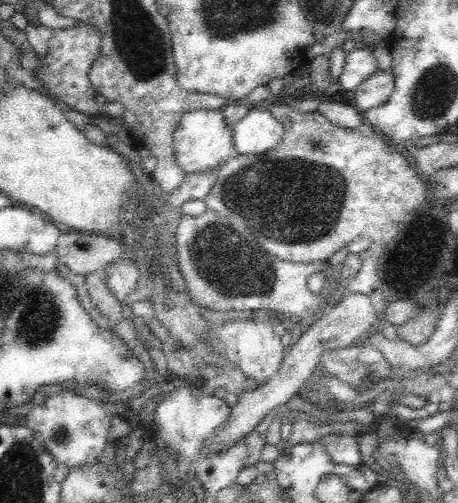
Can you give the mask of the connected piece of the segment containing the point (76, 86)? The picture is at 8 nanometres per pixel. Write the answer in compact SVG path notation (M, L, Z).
M81 21L68 28L59 29L51 37L49 51L40 59L37 70L44 78L45 86L49 91L48 95L63 107L69 107L88 116L100 115L99 107L107 102L103 95L95 91L88 77L93 62L99 57L101 39L103 39L101 30Z

